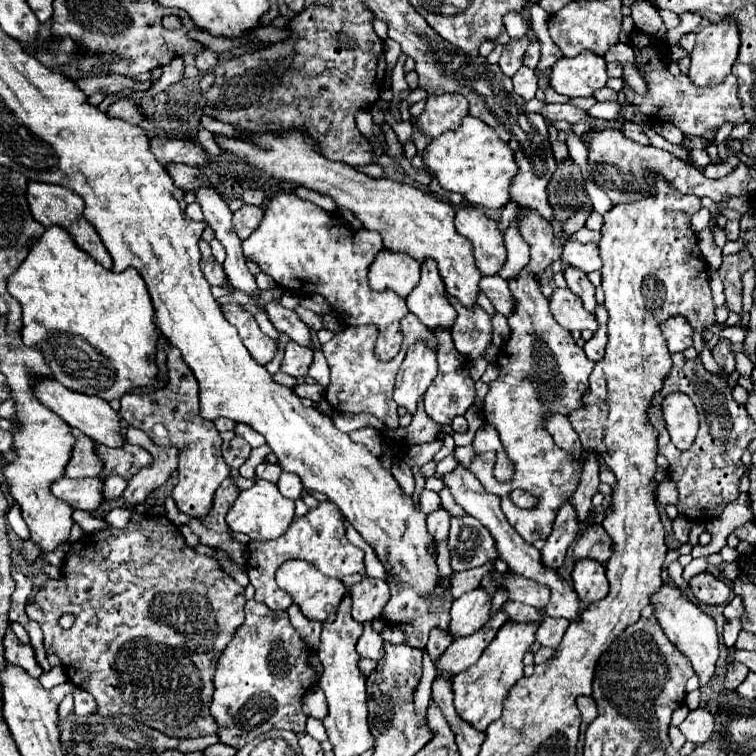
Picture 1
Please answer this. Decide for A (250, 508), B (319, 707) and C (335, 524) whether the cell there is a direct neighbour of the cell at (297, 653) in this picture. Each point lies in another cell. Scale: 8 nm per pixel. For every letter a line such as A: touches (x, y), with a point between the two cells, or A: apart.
A: apart
B: touches (303, 697)
C: touches (268, 606)

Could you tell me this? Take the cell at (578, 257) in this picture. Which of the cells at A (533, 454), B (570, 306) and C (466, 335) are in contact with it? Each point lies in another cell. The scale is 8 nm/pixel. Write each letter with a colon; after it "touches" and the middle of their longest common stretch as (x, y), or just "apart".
A: touches (561, 252)
B: apart
C: apart

